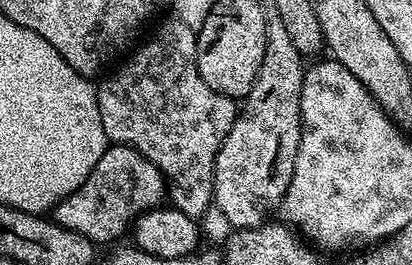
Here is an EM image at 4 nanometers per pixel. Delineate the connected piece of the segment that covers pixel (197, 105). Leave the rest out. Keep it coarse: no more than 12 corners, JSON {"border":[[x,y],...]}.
{"border":[[171,18],[112,76],[111,144],[153,162],[170,207],[213,204],[237,104],[209,90]]}

